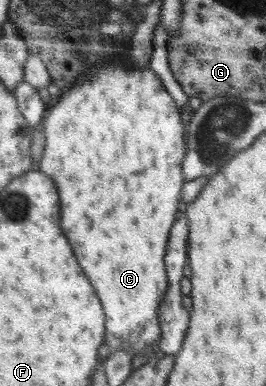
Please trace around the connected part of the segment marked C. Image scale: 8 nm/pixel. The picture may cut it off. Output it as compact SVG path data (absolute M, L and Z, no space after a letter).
M110 63L107 67L101 67L97 73L89 75L83 74L83 77L69 91L63 93L60 97L48 106L47 113L41 123L41 130L45 134L45 151L43 159L39 163L39 171L49 175L59 191L61 199L61 229L63 235L69 239L73 253L77 257L77 263L81 265L83 273L91 279L91 285L97 291L97 297L103 305L105 311L105 343L99 351L101 357L111 355L113 351L128 351L131 355L144 353L148 357L151 353L158 350L158 343L161 337L160 321L158 316L159 304L163 301L163 296L167 291L168 278L163 265L165 257L165 247L167 247L167 237L169 229L177 217L179 211L179 199L181 199L181 187L183 187L184 177L181 175L181 163L185 158L186 141L185 123L181 121L182 112L179 105L173 100L173 97L165 90L159 76L148 67L131 67L121 63Z

